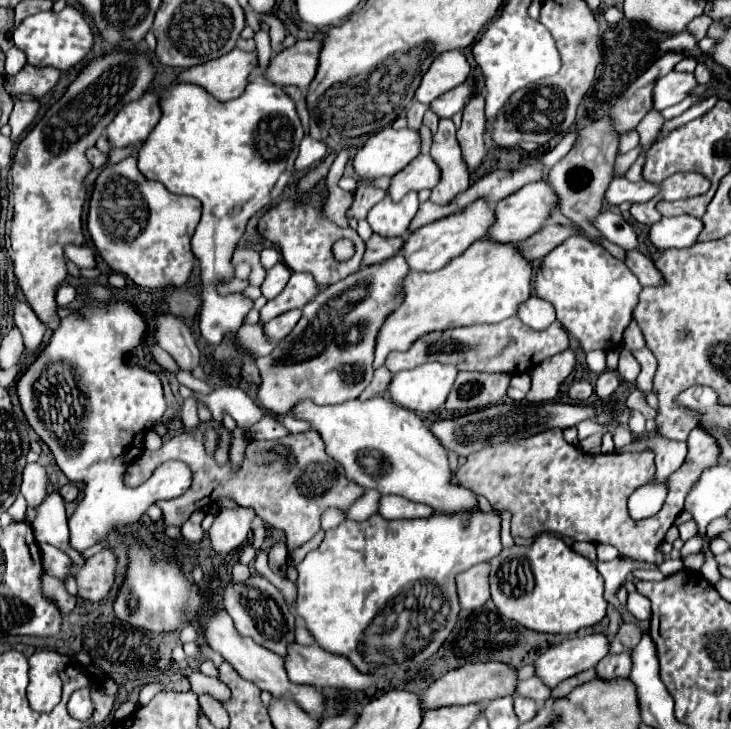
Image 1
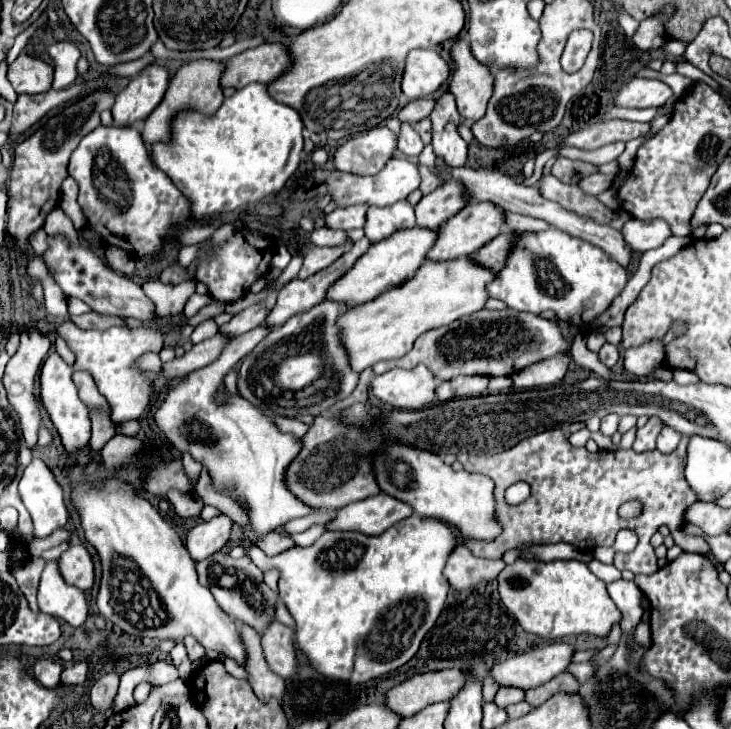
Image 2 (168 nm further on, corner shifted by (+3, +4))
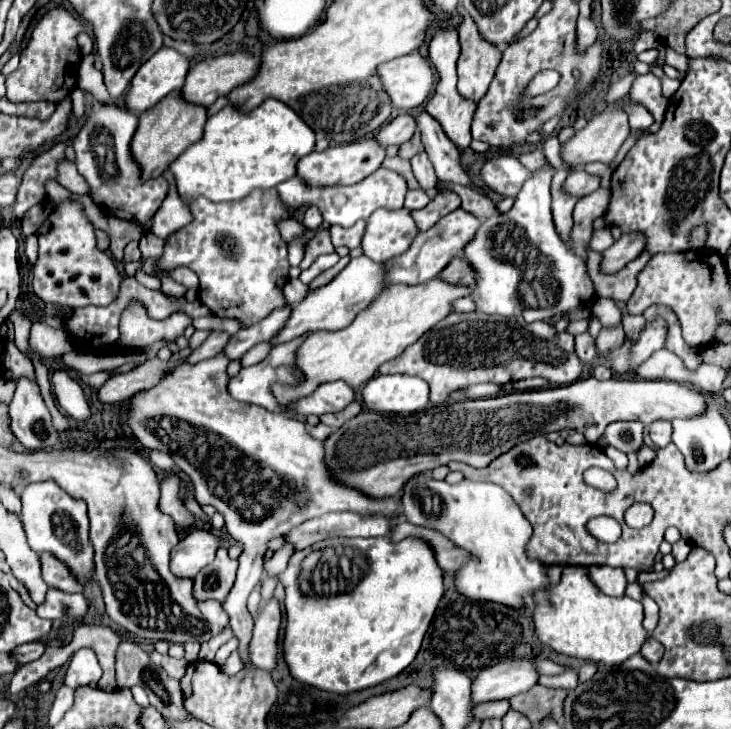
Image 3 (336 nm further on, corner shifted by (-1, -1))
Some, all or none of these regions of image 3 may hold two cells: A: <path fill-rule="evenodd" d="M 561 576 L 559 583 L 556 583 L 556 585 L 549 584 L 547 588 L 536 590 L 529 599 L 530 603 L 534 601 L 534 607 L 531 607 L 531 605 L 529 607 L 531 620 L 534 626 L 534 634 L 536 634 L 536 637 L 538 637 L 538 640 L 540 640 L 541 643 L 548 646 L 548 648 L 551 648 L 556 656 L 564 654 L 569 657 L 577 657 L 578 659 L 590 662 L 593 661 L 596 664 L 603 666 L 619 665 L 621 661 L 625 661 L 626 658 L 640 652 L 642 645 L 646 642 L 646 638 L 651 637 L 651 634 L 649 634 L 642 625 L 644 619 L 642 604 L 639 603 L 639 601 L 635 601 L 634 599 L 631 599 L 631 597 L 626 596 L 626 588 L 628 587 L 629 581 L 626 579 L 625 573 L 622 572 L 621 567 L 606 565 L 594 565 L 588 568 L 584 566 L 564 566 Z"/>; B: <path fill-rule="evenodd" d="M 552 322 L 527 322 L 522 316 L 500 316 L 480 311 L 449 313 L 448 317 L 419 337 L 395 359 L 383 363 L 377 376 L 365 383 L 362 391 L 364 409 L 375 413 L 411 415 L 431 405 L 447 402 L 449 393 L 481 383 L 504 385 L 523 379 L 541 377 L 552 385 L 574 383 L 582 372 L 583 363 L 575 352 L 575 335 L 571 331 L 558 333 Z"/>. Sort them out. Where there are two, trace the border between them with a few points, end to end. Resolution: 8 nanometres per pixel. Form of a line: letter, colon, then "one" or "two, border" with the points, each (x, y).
A: two, border (587, 568), (586, 572), (589, 577), (603, 592), (616, 597), (625, 596)
B: two, border (378, 373), (402, 373), (419, 376), (429, 388), (429, 403)

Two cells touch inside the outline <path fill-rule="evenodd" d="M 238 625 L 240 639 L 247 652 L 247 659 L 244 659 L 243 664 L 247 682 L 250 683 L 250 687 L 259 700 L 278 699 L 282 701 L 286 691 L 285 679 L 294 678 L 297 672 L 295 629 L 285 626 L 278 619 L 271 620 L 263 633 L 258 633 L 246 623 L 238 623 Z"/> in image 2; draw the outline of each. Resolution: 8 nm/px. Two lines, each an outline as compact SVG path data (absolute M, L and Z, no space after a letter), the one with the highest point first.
M273 619L261 633L261 648L268 668L282 678L294 678L297 670L295 629Z
M238 623L240 639L247 652L243 668L246 671L247 682L259 700L270 701L278 699L282 701L286 691L285 678L278 676L268 668L261 648L261 633L246 623Z

